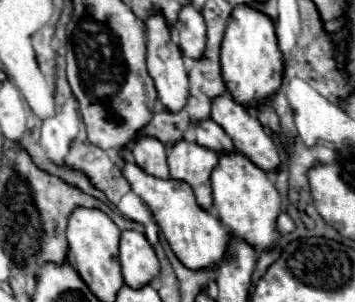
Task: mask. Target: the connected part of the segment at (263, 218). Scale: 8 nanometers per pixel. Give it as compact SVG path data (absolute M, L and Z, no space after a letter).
M227 151L219 153L219 163L213 169L211 175L213 183L213 205L217 209L217 215L227 227L245 239L247 243L253 243L257 251L269 249L279 239L279 233L275 231L277 215L281 213L281 197L275 185L271 183L271 177L267 171L257 167L251 159L247 159L239 151Z

